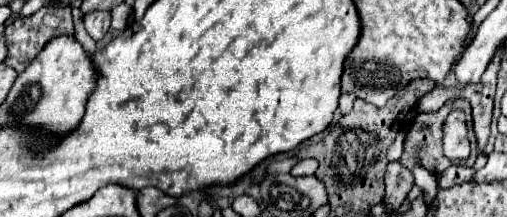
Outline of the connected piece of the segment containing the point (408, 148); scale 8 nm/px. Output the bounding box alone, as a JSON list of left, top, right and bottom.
[399,101,451,175]

